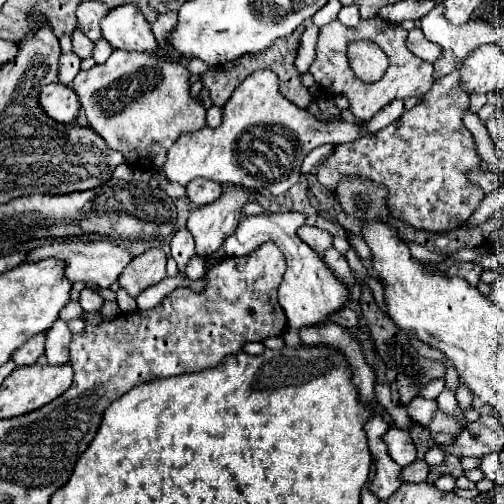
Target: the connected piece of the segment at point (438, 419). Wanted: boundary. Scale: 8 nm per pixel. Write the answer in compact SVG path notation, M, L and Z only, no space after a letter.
M438 410L436 412L436 416L432 418L432 422L430 422L430 432L432 434L438 434L438 432L448 432L448 434L452 434L452 436L458 436L460 432L462 432L462 428L456 424L456 420L452 420L450 416L446 416L442 410Z

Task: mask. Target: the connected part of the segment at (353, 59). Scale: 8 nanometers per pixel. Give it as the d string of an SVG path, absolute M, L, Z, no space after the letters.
M368 40L348 44L348 62L356 78L366 82L380 80L388 68L388 56L384 56L384 50Z

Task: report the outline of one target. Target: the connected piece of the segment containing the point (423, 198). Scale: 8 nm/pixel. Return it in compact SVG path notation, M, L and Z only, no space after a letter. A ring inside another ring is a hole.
M462 60L456 64L456 70L434 82L430 92L424 96L424 102L404 112L390 126L354 142L338 144L318 170L320 184L334 190L344 174L364 176L390 190L388 206L392 214L408 220L414 228L450 232L462 226L484 200L484 192L466 176L466 170L480 168L480 158L472 134L462 124L470 98L460 88L460 66ZM400 194L406 196L404 204L398 198Z

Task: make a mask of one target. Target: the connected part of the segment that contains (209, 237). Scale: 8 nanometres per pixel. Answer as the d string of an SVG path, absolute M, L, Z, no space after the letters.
M226 188L226 192L212 204L196 208L188 218L188 230L196 240L196 256L210 258L222 242L234 234L242 216L242 204L254 200L254 192L240 192L240 188Z

